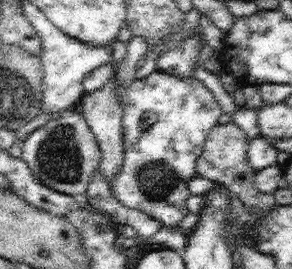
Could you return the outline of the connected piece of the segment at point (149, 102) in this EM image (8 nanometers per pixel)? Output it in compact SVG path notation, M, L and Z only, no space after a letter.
M156 69L150 76L138 79L129 88L129 94L124 100L124 134L126 141L126 164L116 175L113 185L114 194L127 207L145 211L171 227L189 215L187 201L191 197L191 180L198 173L198 161L205 151L205 144L223 117L223 105L215 96L215 92L197 76L179 77L161 69Z

